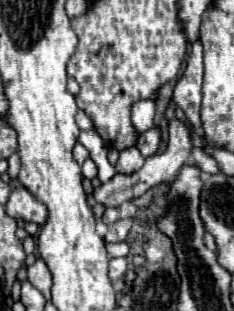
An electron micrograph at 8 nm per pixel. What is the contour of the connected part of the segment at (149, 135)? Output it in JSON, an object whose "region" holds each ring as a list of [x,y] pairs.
{"region":[[[157,127],[145,131],[143,135],[139,135],[135,147],[141,151],[143,157],[151,157],[157,153],[157,147],[159,147],[159,139],[161,139],[161,131]]]}

